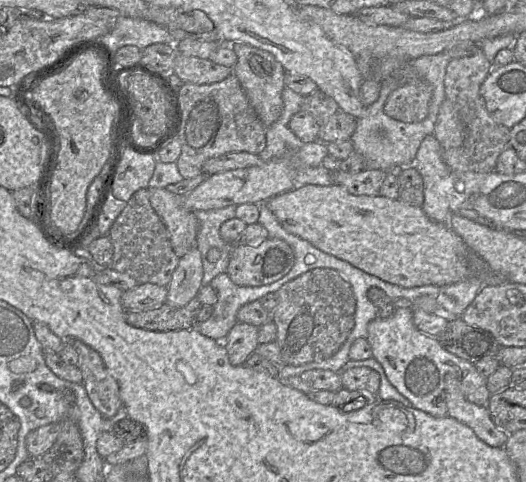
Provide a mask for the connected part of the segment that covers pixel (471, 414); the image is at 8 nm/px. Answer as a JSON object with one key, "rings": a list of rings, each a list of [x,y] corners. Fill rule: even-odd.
{"rings":[[[454,374],[445,377],[445,401],[448,416],[470,427],[487,445],[504,448],[510,434],[496,426],[488,407],[466,400],[461,383]]]}

